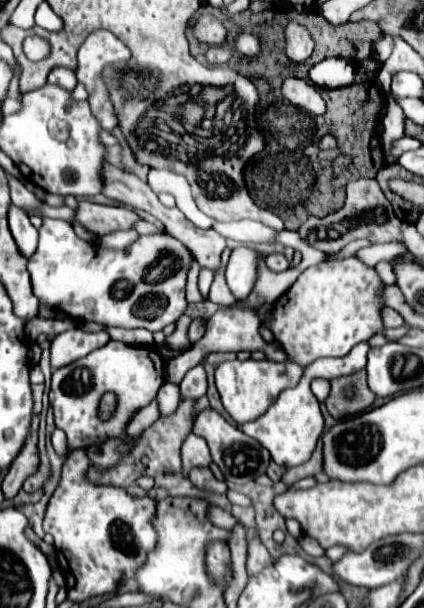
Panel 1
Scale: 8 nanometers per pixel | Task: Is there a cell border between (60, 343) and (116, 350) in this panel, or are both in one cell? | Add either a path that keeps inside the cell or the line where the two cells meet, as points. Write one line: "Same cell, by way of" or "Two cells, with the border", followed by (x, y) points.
Two cells, with the border (54, 371), (74, 363), (74, 361), (85, 357), (94, 349), (103, 347), (111, 340)

